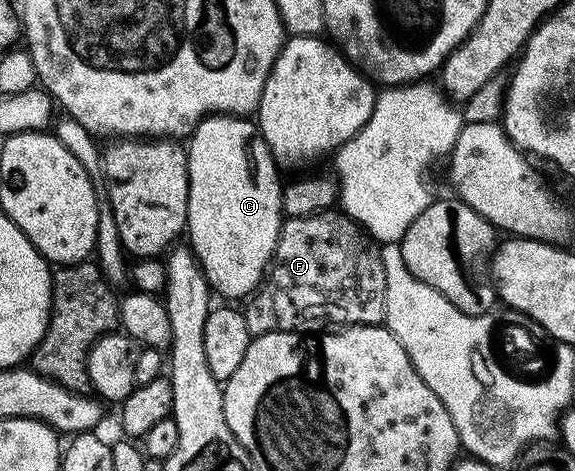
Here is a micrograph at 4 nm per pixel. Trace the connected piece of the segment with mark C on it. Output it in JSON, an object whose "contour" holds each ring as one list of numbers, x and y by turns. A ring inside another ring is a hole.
{"contour":[[205,115,192,130,186,150,189,246,218,295,247,298,263,282,278,245,282,222,278,164,260,136,259,126,238,115]]}

